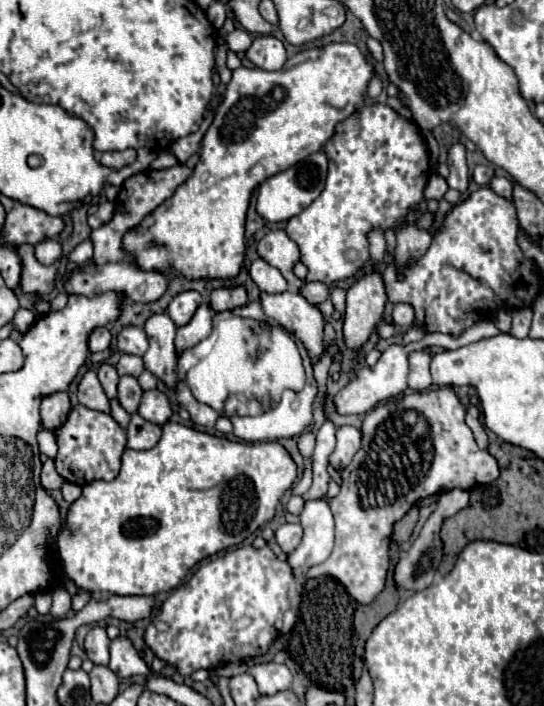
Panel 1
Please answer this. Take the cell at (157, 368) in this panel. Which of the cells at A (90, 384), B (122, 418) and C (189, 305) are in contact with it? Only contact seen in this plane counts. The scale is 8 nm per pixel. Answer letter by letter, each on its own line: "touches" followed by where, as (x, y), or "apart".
A: apart
B: apart
C: touches (171, 319)

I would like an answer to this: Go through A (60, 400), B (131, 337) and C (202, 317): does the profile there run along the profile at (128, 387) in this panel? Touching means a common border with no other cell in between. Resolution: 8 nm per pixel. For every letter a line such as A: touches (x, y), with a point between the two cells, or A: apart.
A: apart
B: apart
C: apart

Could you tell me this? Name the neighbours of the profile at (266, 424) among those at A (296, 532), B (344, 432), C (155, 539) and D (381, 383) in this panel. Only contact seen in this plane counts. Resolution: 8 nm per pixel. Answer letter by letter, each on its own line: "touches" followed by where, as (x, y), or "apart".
A: apart
B: apart
C: touches (268, 440)
D: apart

